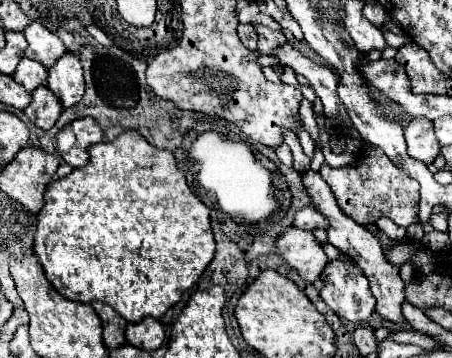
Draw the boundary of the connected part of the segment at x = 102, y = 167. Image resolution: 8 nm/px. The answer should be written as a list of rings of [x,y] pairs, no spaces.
[[[126,130],[124,134],[120,134],[116,140],[112,142],[98,142],[94,146],[90,146],[88,150],[90,160],[86,166],[82,168],[74,168],[68,176],[52,180],[46,186],[46,204],[44,208],[38,212],[38,232],[36,232],[36,240],[34,240],[34,254],[48,278],[48,282],[54,286],[54,290],[74,302],[84,302],[90,304],[94,300],[106,302],[108,306],[114,306],[114,310],[118,310],[118,314],[122,314],[122,318],[126,318],[128,322],[138,322],[146,316],[154,316],[160,318],[172,304],[176,304],[182,296],[182,292],[190,290],[198,278],[202,276],[202,272],[206,270],[206,266],[210,264],[212,256],[214,256],[214,236],[212,236],[212,228],[210,228],[210,208],[200,202],[192,190],[186,184],[186,178],[182,174],[182,170],[176,166],[176,160],[172,156],[172,152],[168,150],[158,150],[156,146],[148,144],[144,136],[140,136],[134,130]]]

